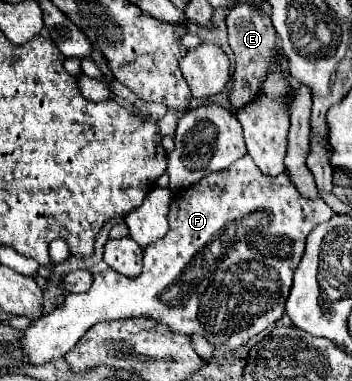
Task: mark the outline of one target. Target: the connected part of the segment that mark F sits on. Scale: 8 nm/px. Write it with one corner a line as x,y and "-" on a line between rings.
244,155
226,171
206,175
174,197
168,213
170,231
164,239
144,249
144,269
138,277
124,277
112,269
96,273
90,291
78,295
68,293
54,313
34,321
34,325
24,331
22,341
28,363
40,365
54,357
62,357
92,325
128,317
150,317
164,323
170,331
184,335
198,333
214,345
236,349
284,315
284,303
292,287
292,275
304,255
306,237
318,223
332,215
334,211
324,199
304,199
288,175
268,177
252,159
248,159
248,155

